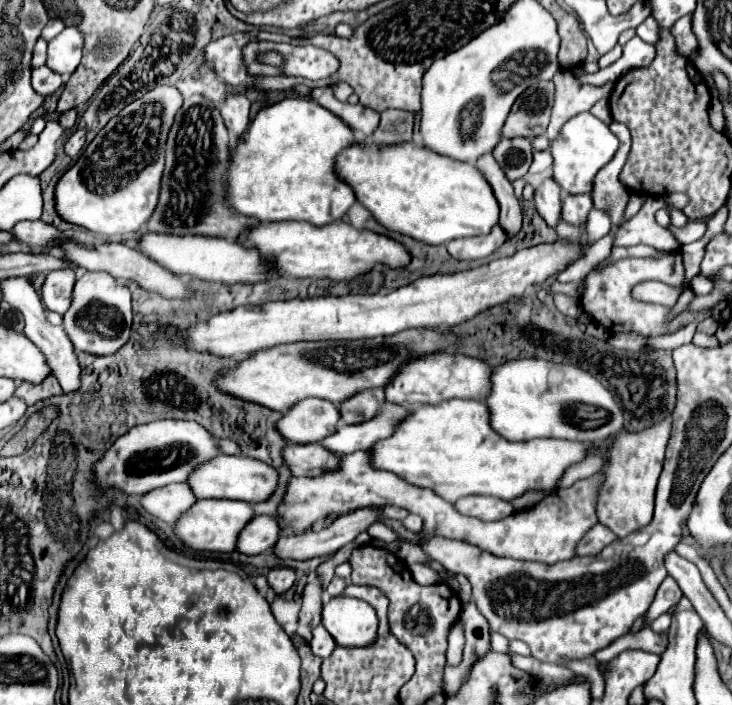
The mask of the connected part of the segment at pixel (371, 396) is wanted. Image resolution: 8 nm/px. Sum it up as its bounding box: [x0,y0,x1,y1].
[340,388,384,424]

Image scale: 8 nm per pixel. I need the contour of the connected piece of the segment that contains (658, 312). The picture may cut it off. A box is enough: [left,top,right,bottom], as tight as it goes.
[580,252,684,336]

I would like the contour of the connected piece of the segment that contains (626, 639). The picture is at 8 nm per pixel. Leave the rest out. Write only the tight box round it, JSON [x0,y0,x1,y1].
[594,626,668,664]

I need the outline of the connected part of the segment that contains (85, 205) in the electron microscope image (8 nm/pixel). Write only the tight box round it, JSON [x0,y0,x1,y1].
[56,84,182,236]

